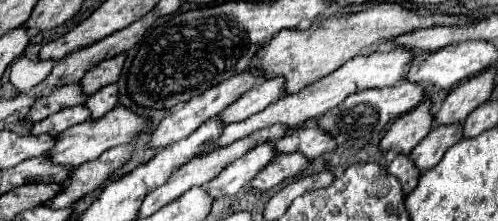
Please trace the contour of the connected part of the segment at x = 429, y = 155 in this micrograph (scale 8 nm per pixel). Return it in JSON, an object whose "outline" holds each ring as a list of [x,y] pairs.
{"outline":[[[439,125],[429,131],[429,135],[411,151],[411,161],[419,171],[433,169],[445,151],[461,139],[461,125]]]}

